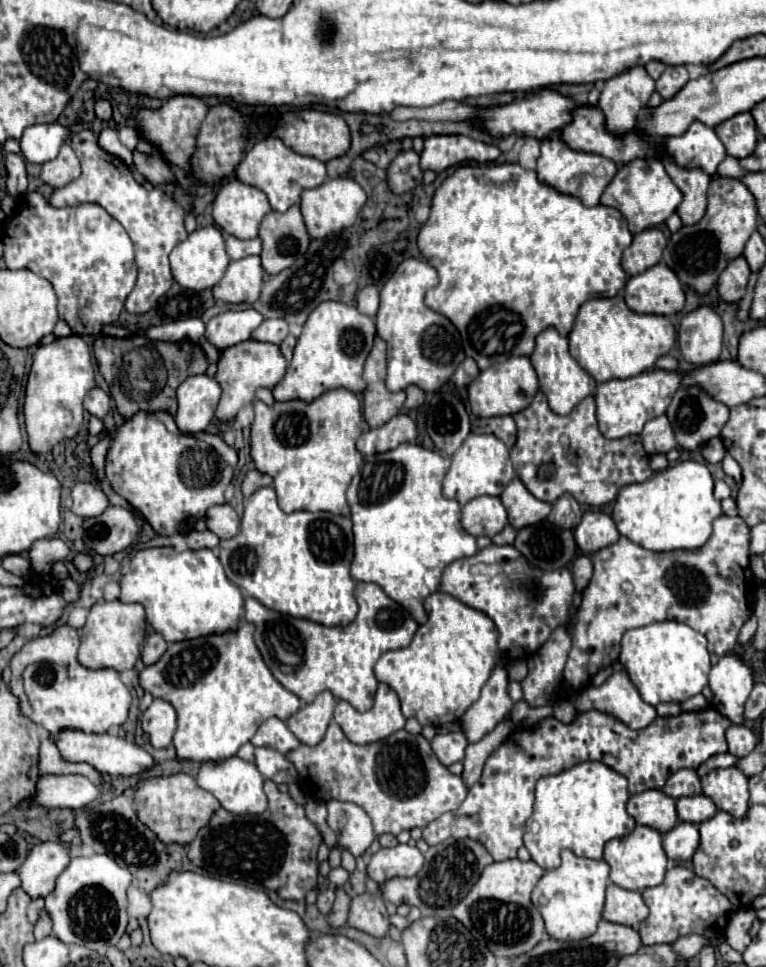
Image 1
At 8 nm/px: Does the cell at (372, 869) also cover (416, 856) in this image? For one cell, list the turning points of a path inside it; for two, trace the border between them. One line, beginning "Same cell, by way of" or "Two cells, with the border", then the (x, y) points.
Same cell, by way of (390, 864)

